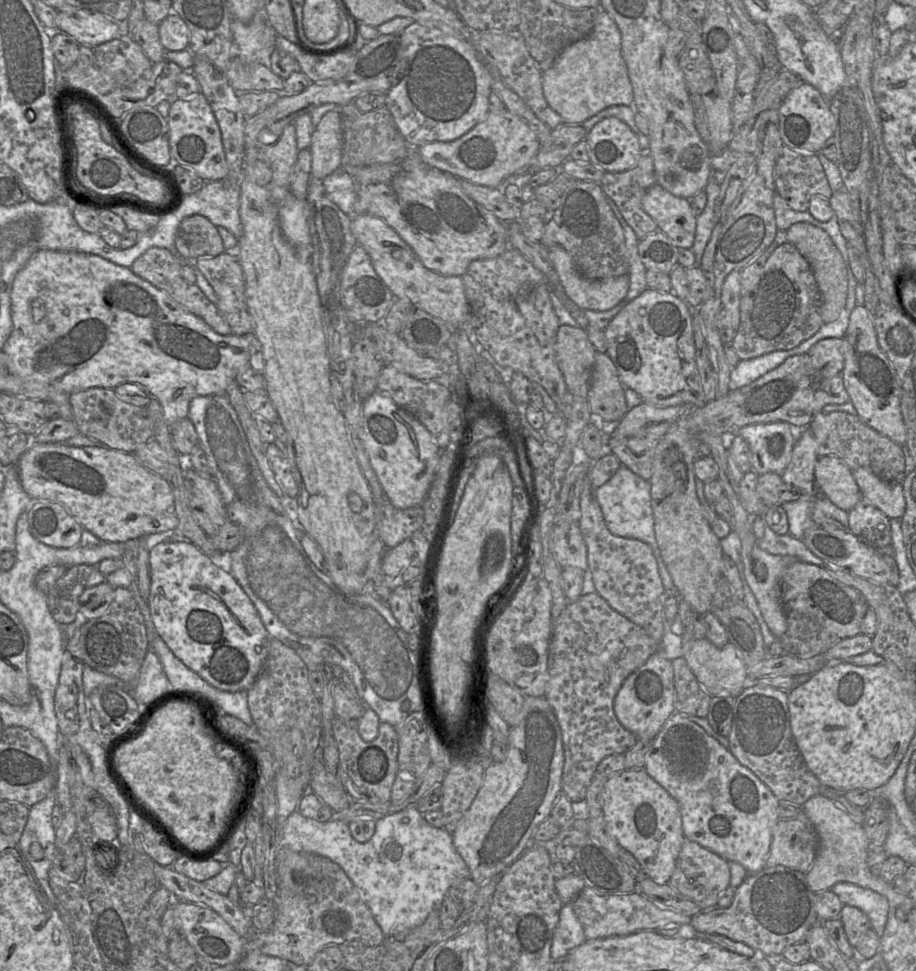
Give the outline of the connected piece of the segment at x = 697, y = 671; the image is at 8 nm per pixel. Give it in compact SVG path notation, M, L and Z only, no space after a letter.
M706 638L696 639L683 658L711 697L737 696L743 690L747 670L732 644L716 647Z

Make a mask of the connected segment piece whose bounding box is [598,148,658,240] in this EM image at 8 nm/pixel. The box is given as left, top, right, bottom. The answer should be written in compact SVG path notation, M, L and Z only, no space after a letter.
M642 148L636 167L622 172L607 172L598 182L604 193L617 205L625 221L640 239L658 230L657 223L643 210L642 198L657 183L654 161L649 148Z

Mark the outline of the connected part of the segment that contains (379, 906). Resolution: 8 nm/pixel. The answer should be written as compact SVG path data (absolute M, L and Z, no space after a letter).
M415 806L376 820L375 832L367 842L355 840L343 820L318 822L296 810L282 827L281 846L314 853L338 864L360 891L387 937L405 934L422 924L457 880L470 877L467 864L453 845L451 831L430 825Z

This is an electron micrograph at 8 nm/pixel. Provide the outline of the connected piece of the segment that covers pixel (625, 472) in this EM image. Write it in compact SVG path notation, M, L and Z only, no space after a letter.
M621 465L609 481L594 489L594 495L609 531L615 536L637 539L648 544L657 562L658 572L665 591L678 594L656 542L649 481L644 480L628 467Z

